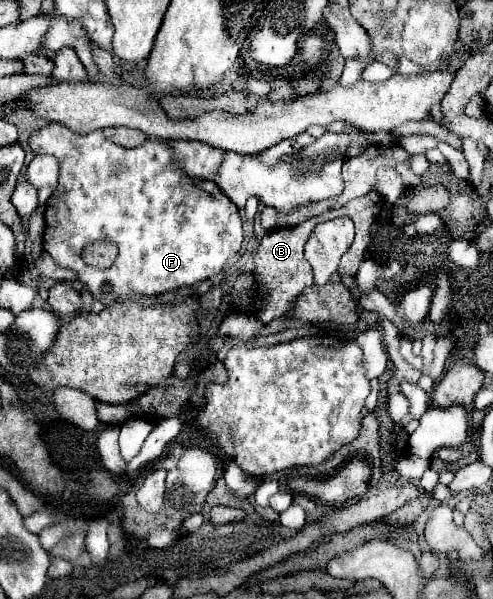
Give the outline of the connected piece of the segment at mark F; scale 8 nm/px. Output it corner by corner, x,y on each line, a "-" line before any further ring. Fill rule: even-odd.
49,124
31,136
29,146
35,154
51,154
59,160
59,186
45,210
45,250
57,264
75,270
93,294
99,294
105,284
111,286
115,298
133,294
159,296
181,286
193,286
221,272
225,262
237,254
243,244
237,206
217,184
183,174
183,170
173,164
171,148
163,140
147,140
137,148
121,148
103,134
73,134
67,126
-
95,240
117,242
119,254
111,268
99,270
81,260
81,250

